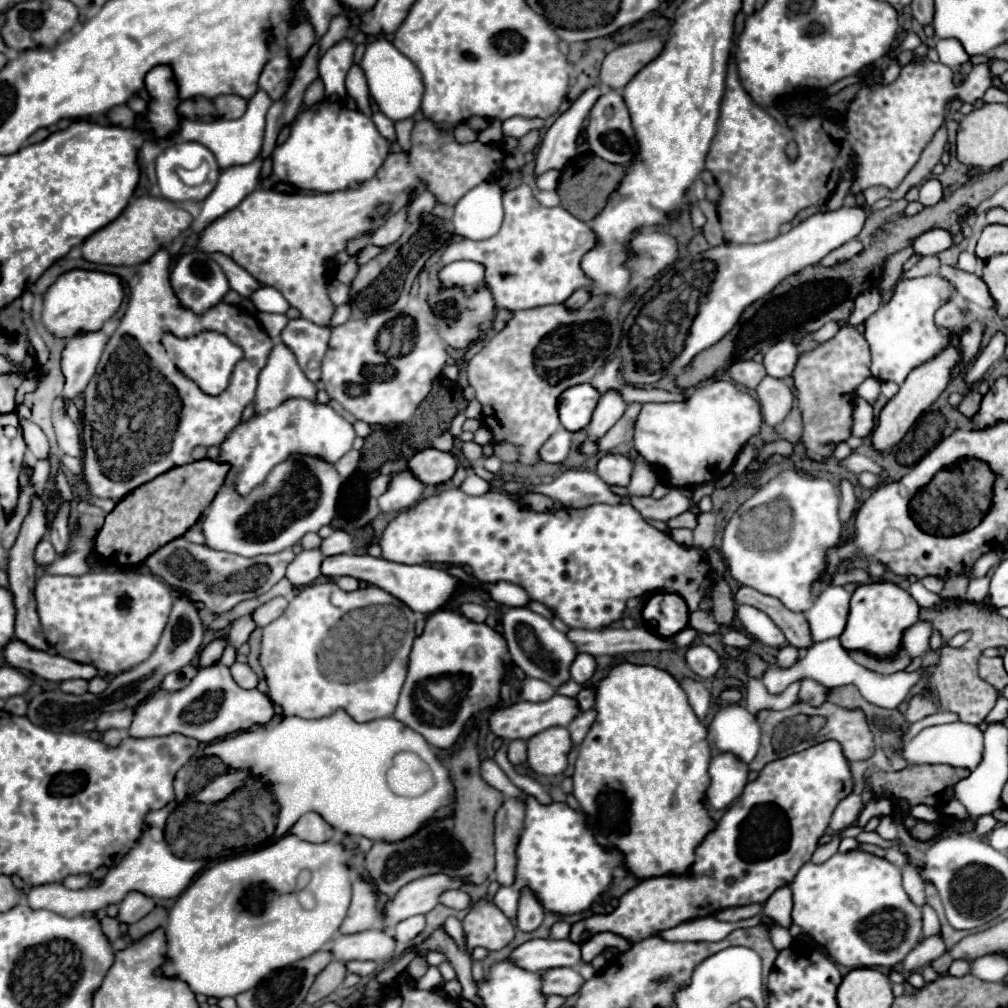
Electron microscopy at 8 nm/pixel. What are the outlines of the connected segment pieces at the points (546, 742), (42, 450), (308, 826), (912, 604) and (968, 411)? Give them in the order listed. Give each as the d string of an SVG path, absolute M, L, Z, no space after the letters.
M548 728L528 740L528 764L544 776L558 776L568 768L568 754L574 748L568 728Z
M20 418L22 424L22 432L24 432L24 440L28 446L28 452L36 458L36 460L46 460L50 456L50 444L46 434L40 430L40 426L36 426L30 420Z
M310 812L310 814L304 814L296 824L294 828L290 830L294 836L298 836L300 840L306 840L306 842L314 842L314 844L322 844L326 840L336 840L336 830L326 824L322 820L322 816Z
M892 582L862 584L856 588L856 592L850 598L848 624L840 636L842 648L870 652L870 656L878 656L880 660L896 656L898 650L902 648L904 630L918 622L918 614L920 614L920 606L898 584Z
M970 390L970 392L966 392L966 396L964 396L964 400L962 400L962 404L958 406L958 410L966 416L966 418L974 418L974 414L978 412L978 408L980 408L980 402L982 402L982 394L978 392L978 390Z

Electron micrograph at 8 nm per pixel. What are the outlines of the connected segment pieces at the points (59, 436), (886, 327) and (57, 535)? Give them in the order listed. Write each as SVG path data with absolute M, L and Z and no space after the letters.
M58 396L58 398L54 400L52 410L54 410L54 412L52 412L52 424L54 424L54 432L56 432L56 440L58 440L60 450L62 450L64 454L82 458L82 444L80 444L78 426L70 420L68 412L64 410L62 396Z
M938 274L900 280L890 302L882 304L880 310L866 320L864 338L870 344L872 376L876 380L880 382L892 380L896 384L902 384L916 366L928 362L930 358L934 358L940 350L948 346L950 334L954 334L954 330L938 328L934 324L934 314L954 294L956 294L954 286Z
M62 502L52 520L52 526L48 530L48 540L52 542L52 546L58 554L64 554L68 550L68 542L70 542L68 516L70 516L70 502Z

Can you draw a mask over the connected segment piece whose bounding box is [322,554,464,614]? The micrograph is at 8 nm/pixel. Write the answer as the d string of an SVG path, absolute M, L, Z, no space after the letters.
M340 554L340 556L330 556L324 558L322 562L322 574L338 578L338 576L352 576L356 580L364 580L372 586L378 586L392 594L394 598L402 600L410 610L420 612L420 614L432 614L440 608L444 608L452 596L458 592L458 588L464 584L460 578L448 574L444 568L438 566L428 566L428 564L394 564L384 558L372 558L368 554L358 556L358 554Z

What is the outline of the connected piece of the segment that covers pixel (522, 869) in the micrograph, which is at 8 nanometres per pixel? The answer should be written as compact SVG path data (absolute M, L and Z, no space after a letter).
M534 796L526 798L524 832L518 842L516 882L502 886L494 896L494 904L510 918L516 918L516 902L520 888L530 886L548 912L578 914L586 912L590 904L608 890L612 868L622 864L622 854L606 850L596 844L592 832L584 824L584 814L572 810L568 804L542 806Z

